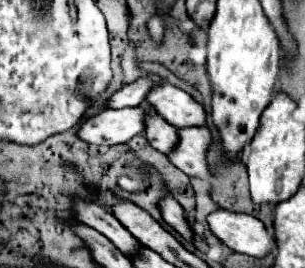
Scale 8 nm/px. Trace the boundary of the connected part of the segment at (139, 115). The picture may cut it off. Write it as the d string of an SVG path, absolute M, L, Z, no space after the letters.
M151 105L105 109L103 113L87 119L79 127L79 137L91 145L117 145L127 143L135 135L145 133L145 117L153 115Z

